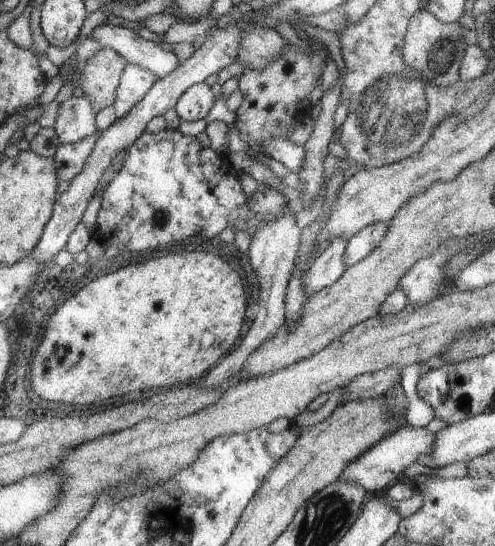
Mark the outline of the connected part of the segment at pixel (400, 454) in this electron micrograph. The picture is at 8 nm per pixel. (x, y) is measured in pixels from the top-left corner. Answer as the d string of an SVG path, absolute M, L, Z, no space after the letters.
M403 425L397 431L388 434L371 450L365 451L355 462L351 462L345 467L340 478L349 481L349 483L357 483L361 487L368 488L371 495L385 493L388 488L395 486L396 482L403 478L402 472L405 471L405 467L415 463L417 457L431 454L431 451L435 449L435 445L435 434L429 433L424 428L417 429Z

